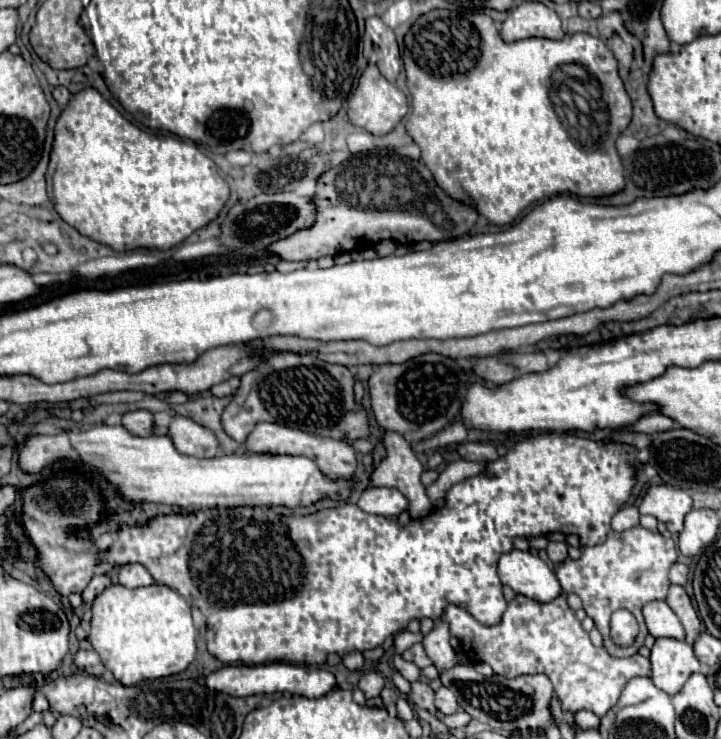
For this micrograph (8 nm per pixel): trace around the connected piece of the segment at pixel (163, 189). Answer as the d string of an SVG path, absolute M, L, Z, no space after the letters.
M84 89L84 91L76 93L72 97L72 101L68 103L68 107L62 111L62 115L56 123L54 147L52 147L52 155L50 155L50 169L54 169L52 195L54 195L54 207L56 207L58 215L68 225L78 229L84 237L90 237L90 239L94 239L102 245L108 245L108 247L112 247L114 251L120 251L120 253L132 251L132 249L160 249L160 251L164 251L164 249L176 247L188 235L192 235L196 229L202 229L210 221L214 221L218 217L218 213L224 209L224 205L230 197L230 187L222 179L222 175L218 173L216 163L212 159L208 159L204 153L200 153L200 149L192 141L184 141L184 139L178 139L178 137L156 137L156 135L148 135L148 133L140 131L128 119L124 119L96 89Z

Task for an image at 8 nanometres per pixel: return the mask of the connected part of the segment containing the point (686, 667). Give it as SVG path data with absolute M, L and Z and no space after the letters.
M656 639L650 653L650 679L668 695L676 695L686 679L700 671L692 645L678 639Z

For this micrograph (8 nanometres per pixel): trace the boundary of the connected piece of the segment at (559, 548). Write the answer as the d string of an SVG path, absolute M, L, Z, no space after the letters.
M550 541L550 543L548 543L548 547L546 547L546 553L548 553L550 561L552 561L554 565L558 565L560 561L564 561L564 559L568 557L566 549L568 549L568 545L566 545L566 543L556 543L556 541Z

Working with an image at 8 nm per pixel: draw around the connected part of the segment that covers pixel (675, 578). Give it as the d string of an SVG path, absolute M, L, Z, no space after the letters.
M674 563L670 569L670 581L676 585L686 585L688 581L688 567L682 563Z

